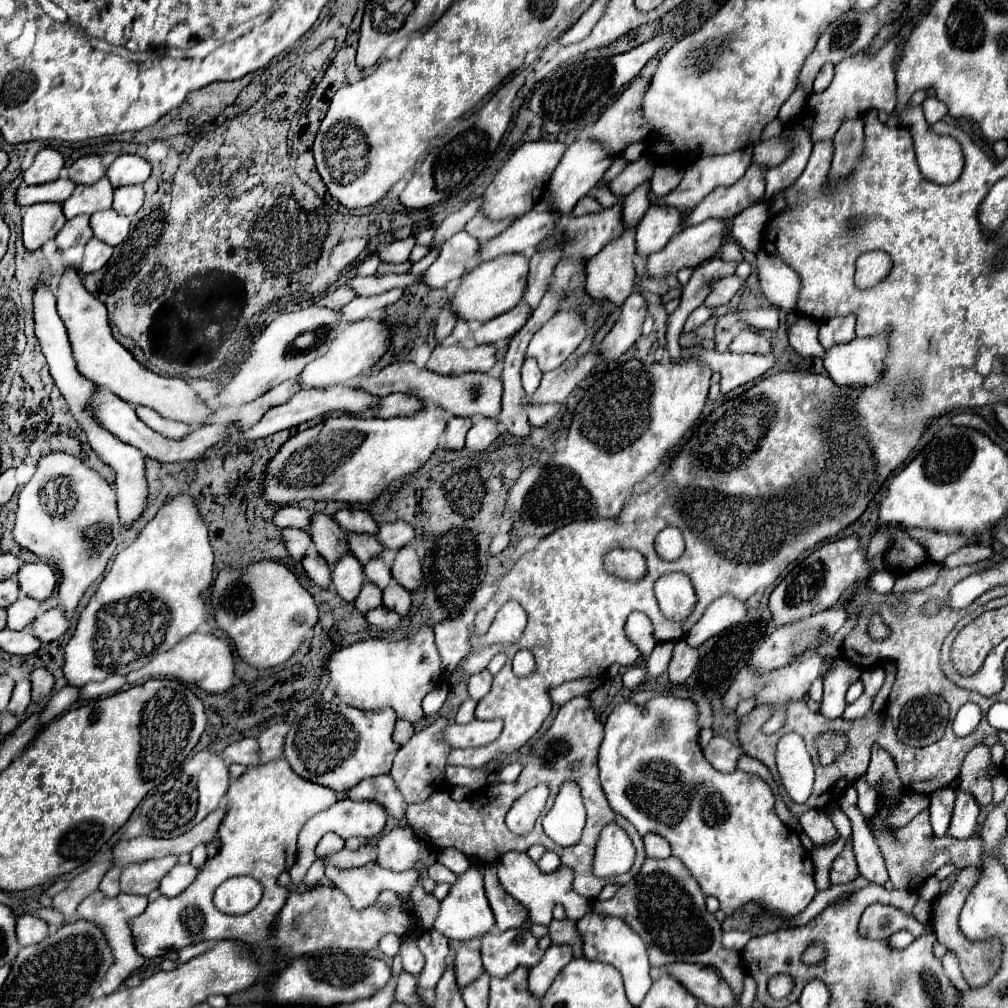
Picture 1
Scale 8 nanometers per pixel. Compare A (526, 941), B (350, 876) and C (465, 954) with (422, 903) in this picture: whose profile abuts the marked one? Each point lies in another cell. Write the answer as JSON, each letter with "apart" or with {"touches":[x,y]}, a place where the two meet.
{"A":"apart","B":{"touches":[413,884]},"C":"apart"}

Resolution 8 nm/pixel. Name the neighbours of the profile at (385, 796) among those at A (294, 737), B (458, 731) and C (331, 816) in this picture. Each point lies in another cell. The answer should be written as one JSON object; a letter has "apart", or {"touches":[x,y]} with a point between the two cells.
{"A":{"touches":[365,778]},"B":"apart","C":{"touches":[368,800]}}

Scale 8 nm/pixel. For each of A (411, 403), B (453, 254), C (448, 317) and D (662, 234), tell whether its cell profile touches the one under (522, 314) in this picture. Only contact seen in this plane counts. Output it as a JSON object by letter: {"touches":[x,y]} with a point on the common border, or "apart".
{"A":"apart","B":"apart","C":"apart","D":"apart"}

